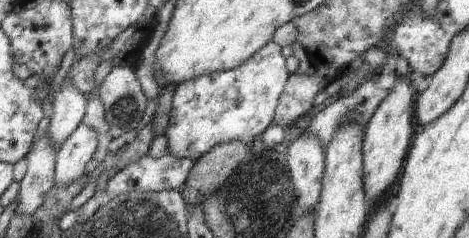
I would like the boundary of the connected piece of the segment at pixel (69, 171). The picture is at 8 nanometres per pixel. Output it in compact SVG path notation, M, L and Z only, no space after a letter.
M81 122L69 139L58 148L55 161L54 185L69 185L81 175L85 175L86 164L97 151L97 133Z

